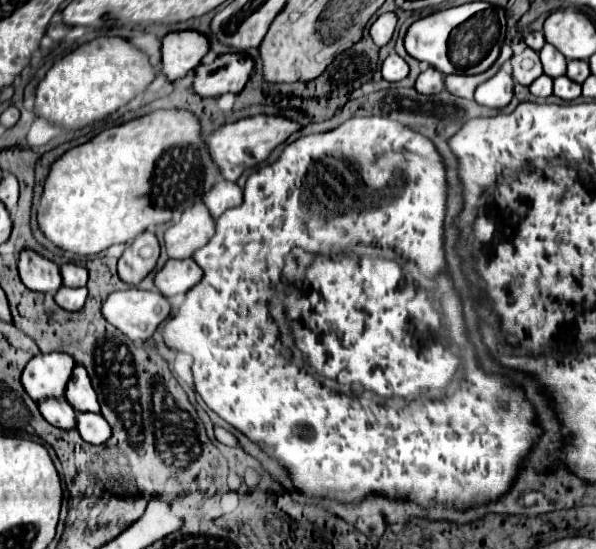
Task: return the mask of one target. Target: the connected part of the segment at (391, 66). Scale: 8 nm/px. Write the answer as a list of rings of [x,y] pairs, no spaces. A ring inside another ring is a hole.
[[[391,53],[391,55],[383,61],[381,73],[383,73],[383,79],[385,79],[385,81],[401,81],[401,79],[407,77],[409,65],[407,65],[397,53]]]

